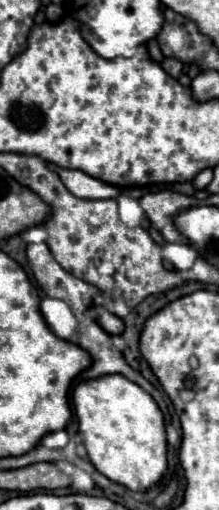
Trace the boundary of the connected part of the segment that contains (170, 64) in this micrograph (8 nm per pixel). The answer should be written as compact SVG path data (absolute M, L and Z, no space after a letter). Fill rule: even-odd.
M164 59L164 63L162 63L162 69L164 69L168 75L172 75L174 79L178 79L178 77L182 75L182 69L184 69L184 65L182 65L180 61L176 61L176 59Z

